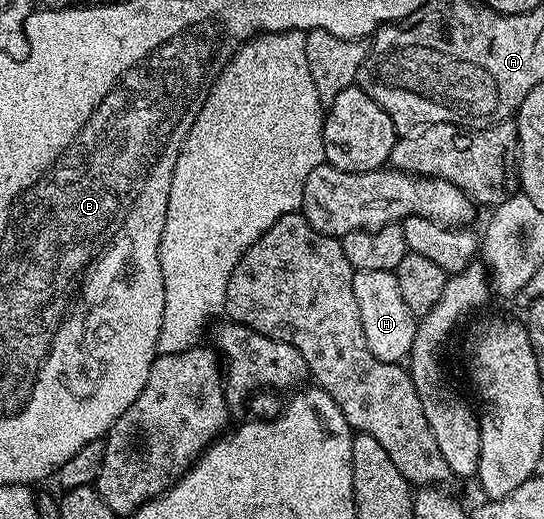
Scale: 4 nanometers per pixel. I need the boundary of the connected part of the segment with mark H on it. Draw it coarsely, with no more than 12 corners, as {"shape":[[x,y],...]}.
{"shape":[[355,270],[364,340],[381,362],[409,359],[418,318],[395,271]]}

